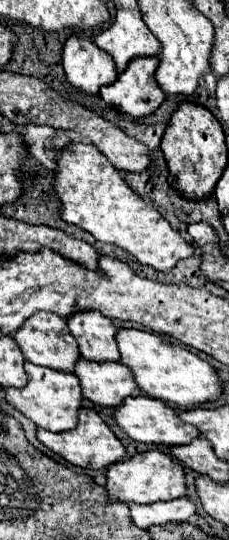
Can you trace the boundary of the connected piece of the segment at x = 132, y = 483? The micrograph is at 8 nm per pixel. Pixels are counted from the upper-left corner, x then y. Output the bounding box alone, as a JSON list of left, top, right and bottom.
[107,451,185,503]

